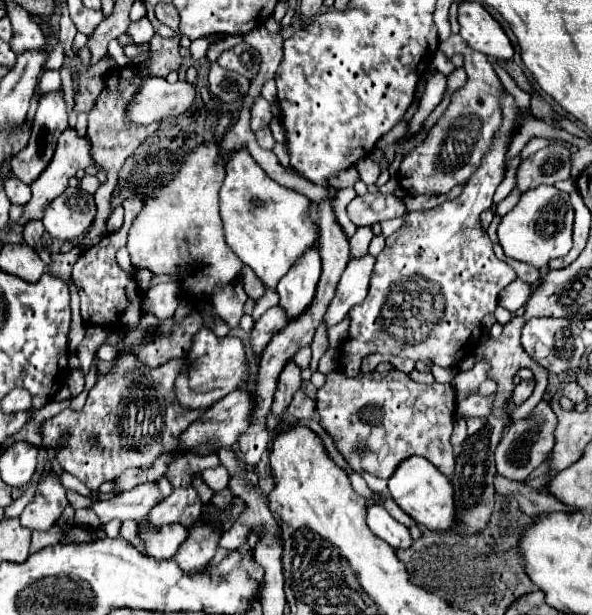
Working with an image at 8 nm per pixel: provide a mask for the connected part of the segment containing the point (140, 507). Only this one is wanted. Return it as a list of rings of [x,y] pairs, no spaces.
[[[145,483],[145,485],[139,485],[139,487],[115,497],[115,499],[95,501],[91,505],[91,509],[99,515],[99,519],[103,523],[107,523],[111,519],[141,521],[159,501],[163,501],[159,485],[157,483]]]

